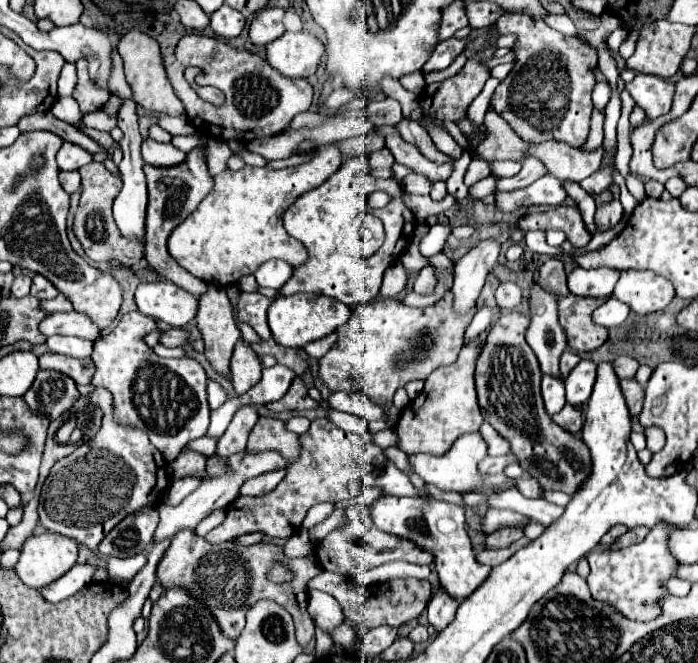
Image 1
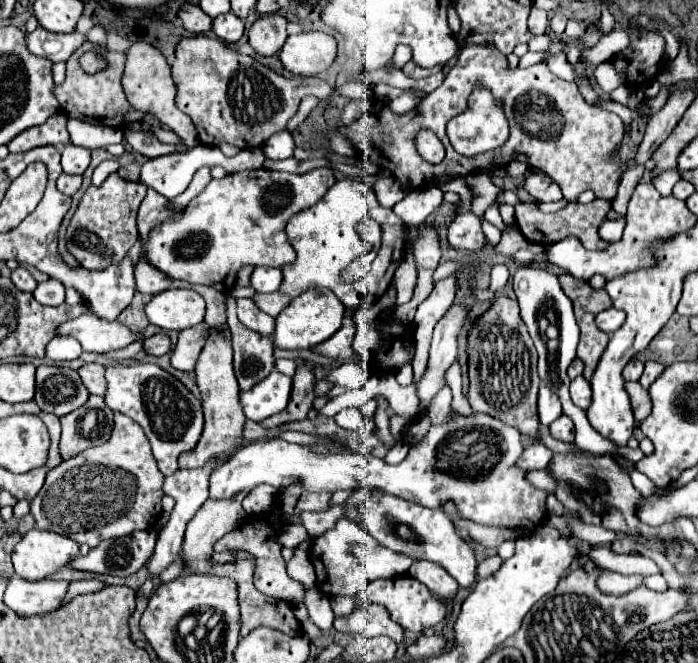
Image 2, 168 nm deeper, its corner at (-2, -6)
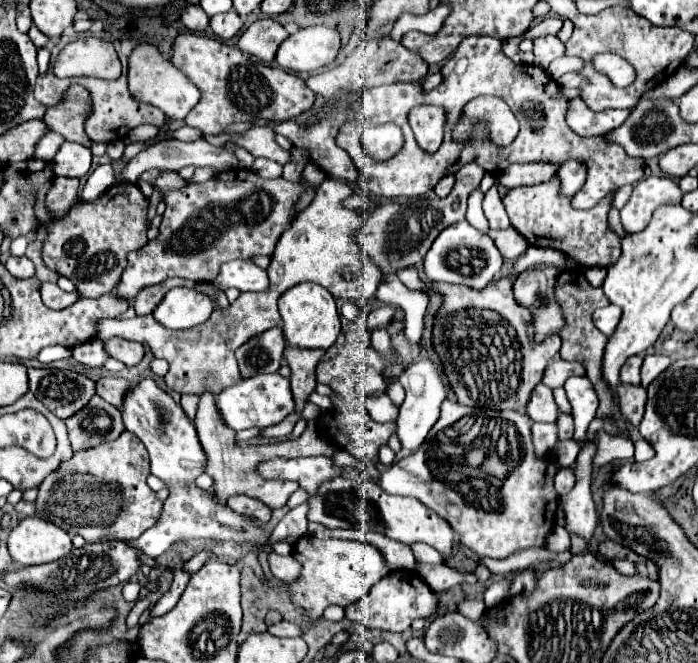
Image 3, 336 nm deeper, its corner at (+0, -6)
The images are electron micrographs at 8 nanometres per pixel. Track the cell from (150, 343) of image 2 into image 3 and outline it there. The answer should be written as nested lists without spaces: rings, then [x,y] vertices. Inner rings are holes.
[[[108,339],[108,341],[104,341],[104,345],[106,345],[106,351],[110,357],[126,363],[128,367],[140,363],[144,357],[144,345],[142,343],[124,341],[124,339]]]

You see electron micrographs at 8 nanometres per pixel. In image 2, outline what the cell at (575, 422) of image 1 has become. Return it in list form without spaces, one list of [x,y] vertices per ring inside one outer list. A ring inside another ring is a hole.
[[[562,415],[560,419],[556,419],[552,425],[550,425],[550,435],[558,441],[566,441],[566,443],[572,443],[574,441],[574,423]]]

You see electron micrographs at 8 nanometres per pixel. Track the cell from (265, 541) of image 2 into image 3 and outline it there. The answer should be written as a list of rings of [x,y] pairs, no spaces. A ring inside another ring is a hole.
[[[198,551],[198,553],[184,565],[184,569],[190,571],[190,573],[196,573],[196,571],[210,559],[210,555],[212,555],[210,551]]]

